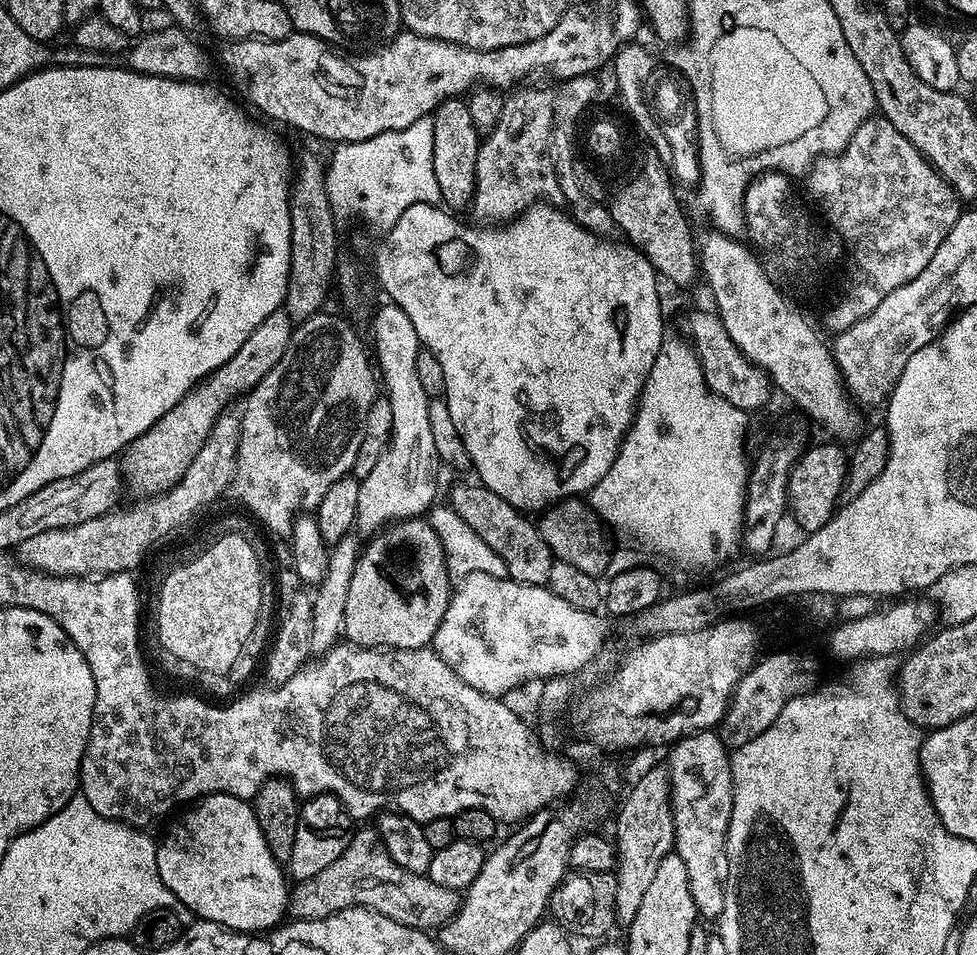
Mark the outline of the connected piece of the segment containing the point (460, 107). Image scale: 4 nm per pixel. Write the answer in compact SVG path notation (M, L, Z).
M453 98L440 101L431 117L434 122L434 179L438 181L443 207L448 210L467 209L471 205L472 195L476 189L476 167L482 134L470 119L470 110L463 99Z

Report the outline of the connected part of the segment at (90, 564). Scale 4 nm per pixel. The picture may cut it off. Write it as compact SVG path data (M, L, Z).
M225 410L216 419L216 425L200 453L169 492L141 499L136 502L140 504L132 504L129 508L117 507L105 516L90 518L90 522L82 522L78 526L34 534L34 538L26 538L26 542L20 544L19 563L51 576L99 578L113 576L116 572L131 573L132 568L143 562L144 555L157 547L155 544L163 536L178 531L195 512L202 511L207 504L214 503L223 492L225 495L231 489L236 473L240 424L241 417L237 413L235 416L232 410Z

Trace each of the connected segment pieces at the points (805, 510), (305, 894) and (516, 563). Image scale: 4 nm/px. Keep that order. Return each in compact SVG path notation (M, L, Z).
M816 444L805 451L792 466L788 479L788 506L790 516L796 519L801 533L817 532L826 522L831 520L841 503L840 491L848 469L847 451L843 452L836 444Z
M364 827L368 828L362 829L361 832L360 829L353 831L350 846L346 846L346 850L342 850L342 854L338 854L337 860L330 862L330 866L326 866L326 870L314 874L314 878L299 881L291 889L291 915L298 920L321 920L347 908L369 908L378 914L394 918L394 922L421 930L436 930L452 920L461 906L461 893L450 890L446 886L438 886L438 882L434 882L429 876L404 872L402 866L398 866L398 862L394 862L394 858L390 858L375 827Z
M479 482L454 485L447 503L454 514L458 514L458 518L462 518L462 522L466 522L466 526L470 526L470 530L474 530L474 534L478 534L478 538L482 538L482 542L486 542L486 546L490 546L498 558L502 558L502 562L506 562L507 579L530 586L547 585L554 557L539 527L533 521L531 524L528 521L531 519L525 513L510 506L506 498L498 498L494 490L485 488Z

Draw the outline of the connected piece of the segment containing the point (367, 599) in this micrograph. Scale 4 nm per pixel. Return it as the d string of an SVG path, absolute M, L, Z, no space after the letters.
M424 518L397 520L375 533L356 560L350 594L346 597L347 643L381 650L429 647L453 591L446 554L431 524Z

